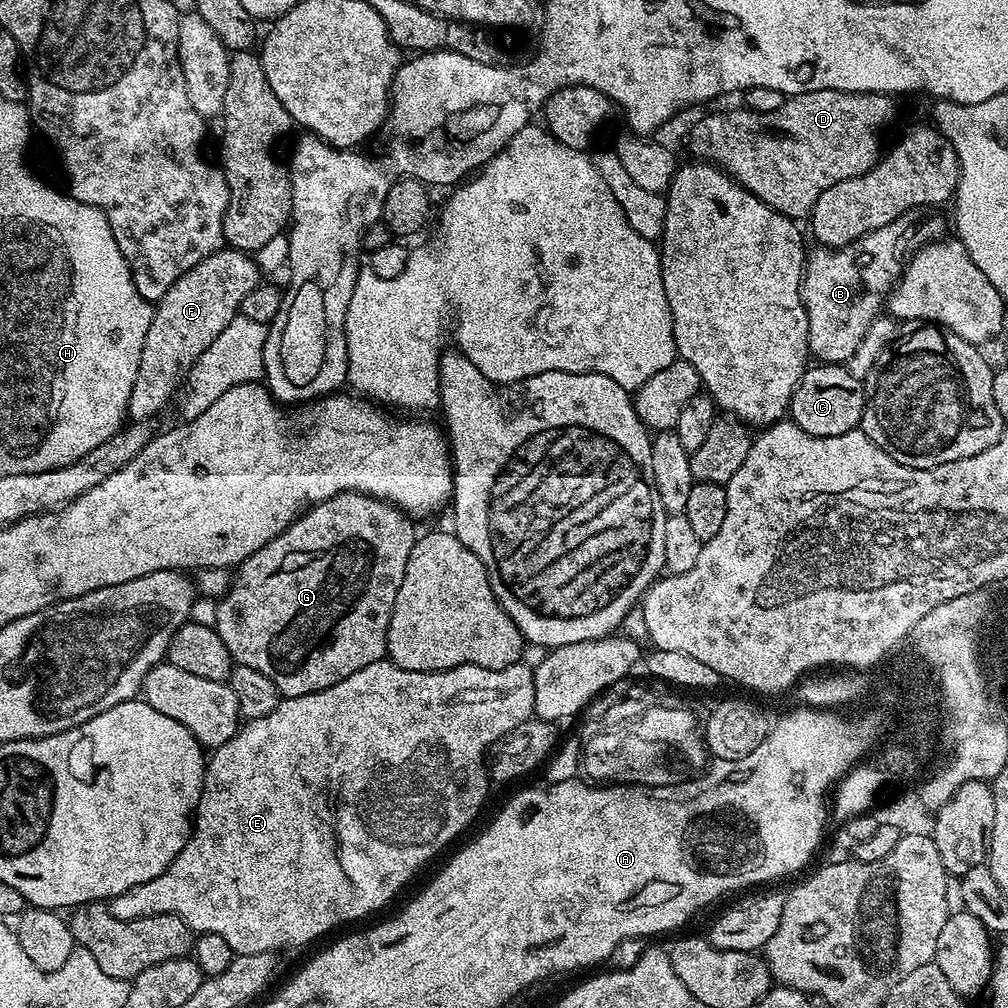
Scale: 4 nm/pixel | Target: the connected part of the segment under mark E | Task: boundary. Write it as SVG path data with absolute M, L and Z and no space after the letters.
M385 658L374 662L370 666L362 666L362 670L354 670L354 674L350 674L350 678L342 678L342 682L338 682L334 686L330 686L321 692L302 694L301 696L290 696L281 699L280 704L276 706L270 714L266 714L266 718L247 721L247 723L236 732L235 736L230 738L224 745L215 748L211 755L207 757L202 794L200 795L199 802L196 803L196 815L192 821L192 833L188 835L186 846L182 846L178 858L174 858L174 862L170 862L168 869L162 874L158 874L158 878L154 878L142 886L134 886L134 890L126 890L126 894L118 894L113 900L107 901L106 907L108 913L114 918L122 918L123 920L137 920L138 918L146 918L147 916L174 914L178 918L182 918L182 922L186 922L186 926L190 926L193 933L209 932L210 934L219 934L219 936L230 945L232 953L238 956L253 956L254 954L262 954L263 952L275 953L277 951L276 948L300 948L303 944L308 944L311 940L316 940L319 936L324 936L327 932L334 931L339 924L348 924L351 920L360 920L363 916L368 916L371 912L378 911L383 904L390 903L391 900L395 898L396 891L398 891L431 856L438 855L439 852L479 814L480 807L483 806L484 799L488 796L488 784L490 785L490 777L486 767L488 749L492 747L494 742L498 742L503 736L510 734L510 730L514 730L519 724L529 720L534 710L535 678L533 676L533 669L523 662L511 664L502 670L490 670L482 666L467 664L466 666L451 668L445 672L415 672L414 670L402 670L397 664Z

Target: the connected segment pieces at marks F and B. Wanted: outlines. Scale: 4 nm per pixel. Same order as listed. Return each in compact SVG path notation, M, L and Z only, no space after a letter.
M225 246L219 252L210 254L210 258L200 260L186 274L179 276L162 294L162 298L155 305L150 330L146 330L146 342L142 342L142 358L138 362L138 378L134 378L134 390L130 392L128 403L129 421L151 421L172 400L172 395L181 391L182 385L188 377L192 364L202 354L222 330L232 320L240 303L254 290L256 284L261 283L262 272L257 267L255 259L249 253L238 252L231 246Z
M935 207L911 208L894 222L846 246L816 246L807 253L800 293L808 319L808 350L817 361L843 365L855 354L871 324L881 315L912 253L945 235L944 220L936 212Z

